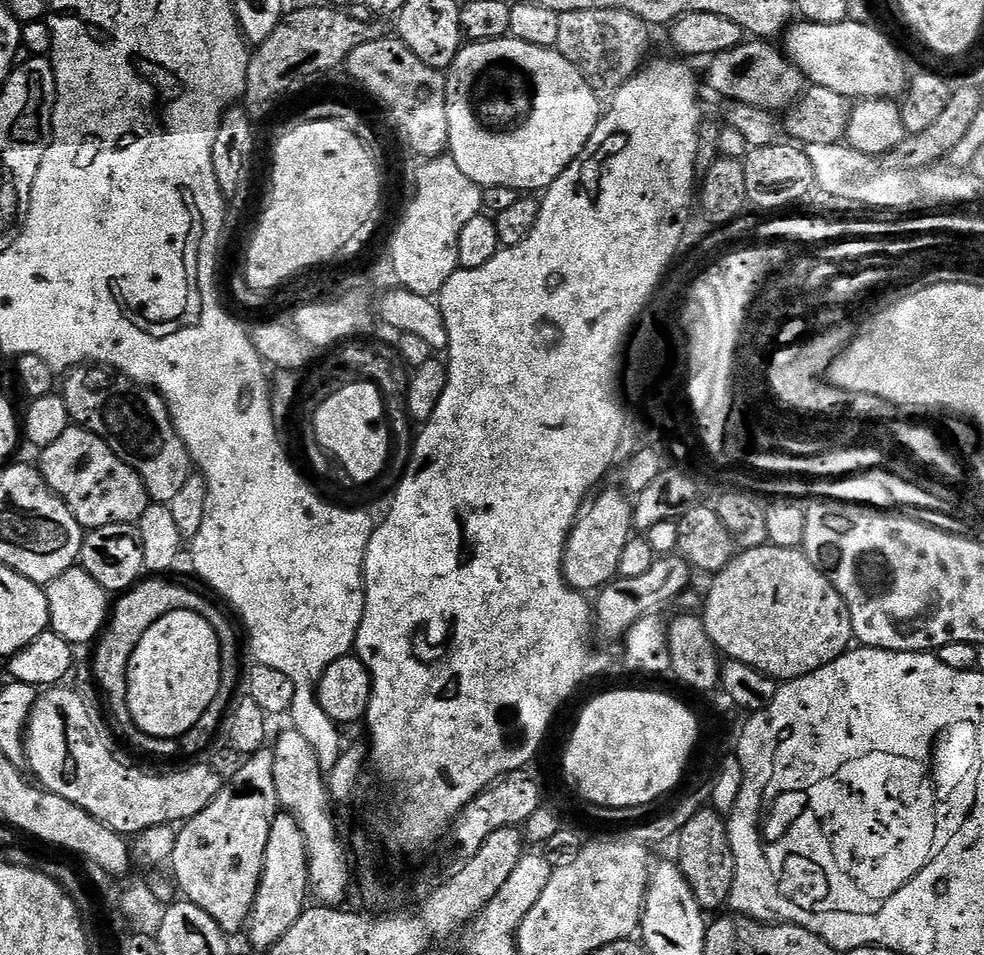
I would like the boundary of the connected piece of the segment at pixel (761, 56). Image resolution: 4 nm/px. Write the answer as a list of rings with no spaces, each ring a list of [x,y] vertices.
[[[741,42],[737,48],[731,48],[725,52],[719,52],[707,61],[708,84],[720,96],[725,96],[728,102],[749,104],[755,108],[767,108],[769,110],[784,110],[793,102],[800,99],[806,88],[804,75],[787,60],[779,47],[771,48],[768,42]]]

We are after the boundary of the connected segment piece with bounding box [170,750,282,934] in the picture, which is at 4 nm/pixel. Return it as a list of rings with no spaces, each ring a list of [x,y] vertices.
[[[261,750],[257,752],[255,756],[245,759],[243,763],[241,763],[239,767],[237,767],[235,771],[231,773],[230,779],[228,781],[230,780],[232,781],[230,781],[229,784],[227,781],[226,786],[221,787],[220,792],[210,802],[210,806],[206,806],[206,810],[202,810],[194,818],[190,818],[189,820],[183,821],[182,827],[179,829],[179,831],[177,831],[177,834],[176,834],[176,845],[174,846],[174,850],[172,851],[172,858],[170,861],[170,869],[172,868],[173,874],[176,875],[177,881],[175,880],[175,883],[178,885],[178,888],[179,888],[178,883],[180,883],[180,888],[182,891],[184,891],[184,892],[181,892],[183,894],[183,897],[188,901],[190,901],[190,903],[193,904],[194,906],[198,906],[202,910],[206,910],[206,914],[210,914],[210,918],[214,918],[214,922],[218,922],[218,926],[226,934],[233,934],[232,932],[243,933],[245,931],[246,925],[252,914],[252,907],[254,906],[254,902],[256,901],[256,895],[258,894],[258,890],[260,889],[260,879],[262,878],[262,870],[264,869],[264,855],[266,854],[266,842],[270,842],[270,826],[274,826],[274,818],[276,817],[276,815],[278,815],[278,813],[281,811],[281,808],[282,808],[279,802],[278,793],[274,786],[274,766],[272,765],[272,758],[273,758],[273,753],[271,751]]]

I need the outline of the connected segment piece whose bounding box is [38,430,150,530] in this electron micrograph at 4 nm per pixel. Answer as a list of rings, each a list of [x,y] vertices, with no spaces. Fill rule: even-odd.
[[[65,430],[58,439],[51,441],[43,449],[44,457],[38,461],[38,467],[43,472],[53,472],[57,477],[61,475],[64,460],[72,460],[77,456],[80,460],[88,460],[93,456],[101,460],[106,467],[101,470],[100,476],[100,501],[96,504],[96,476],[92,472],[80,472],[72,480],[72,493],[67,493],[68,508],[76,515],[76,521],[81,528],[91,530],[110,526],[111,524],[136,524],[142,518],[142,514],[150,503],[150,495],[144,488],[144,481],[136,472],[120,457],[114,456],[108,445],[93,432],[77,431],[75,436],[72,430]],[[77,440],[77,444],[75,444]],[[77,448],[77,452],[75,452]]]

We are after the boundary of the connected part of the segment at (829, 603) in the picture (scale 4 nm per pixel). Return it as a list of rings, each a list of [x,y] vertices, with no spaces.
[[[771,546],[745,548],[739,554],[734,555],[728,565],[720,572],[715,573],[711,580],[712,585],[708,588],[708,597],[705,598],[704,596],[702,600],[702,609],[704,608],[702,619],[706,626],[706,634],[710,634],[713,644],[727,659],[742,662],[746,666],[772,677],[777,682],[797,680],[830,662],[834,662],[843,652],[849,651],[850,645],[853,643],[852,619],[848,613],[846,602],[838,594],[838,590],[834,585],[828,581],[828,577],[808,561],[803,551],[794,548],[773,548]]]

